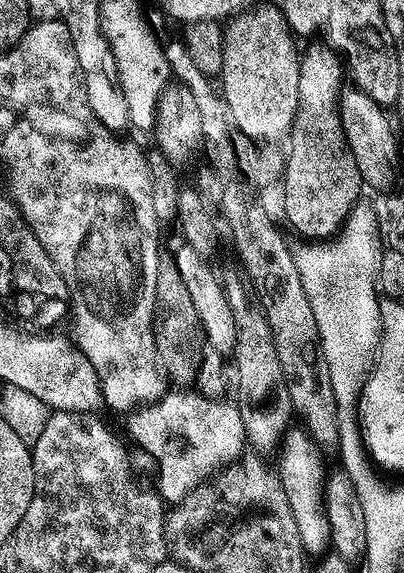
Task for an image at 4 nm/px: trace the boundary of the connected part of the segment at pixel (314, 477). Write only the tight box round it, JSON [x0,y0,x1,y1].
[277,427,331,554]

